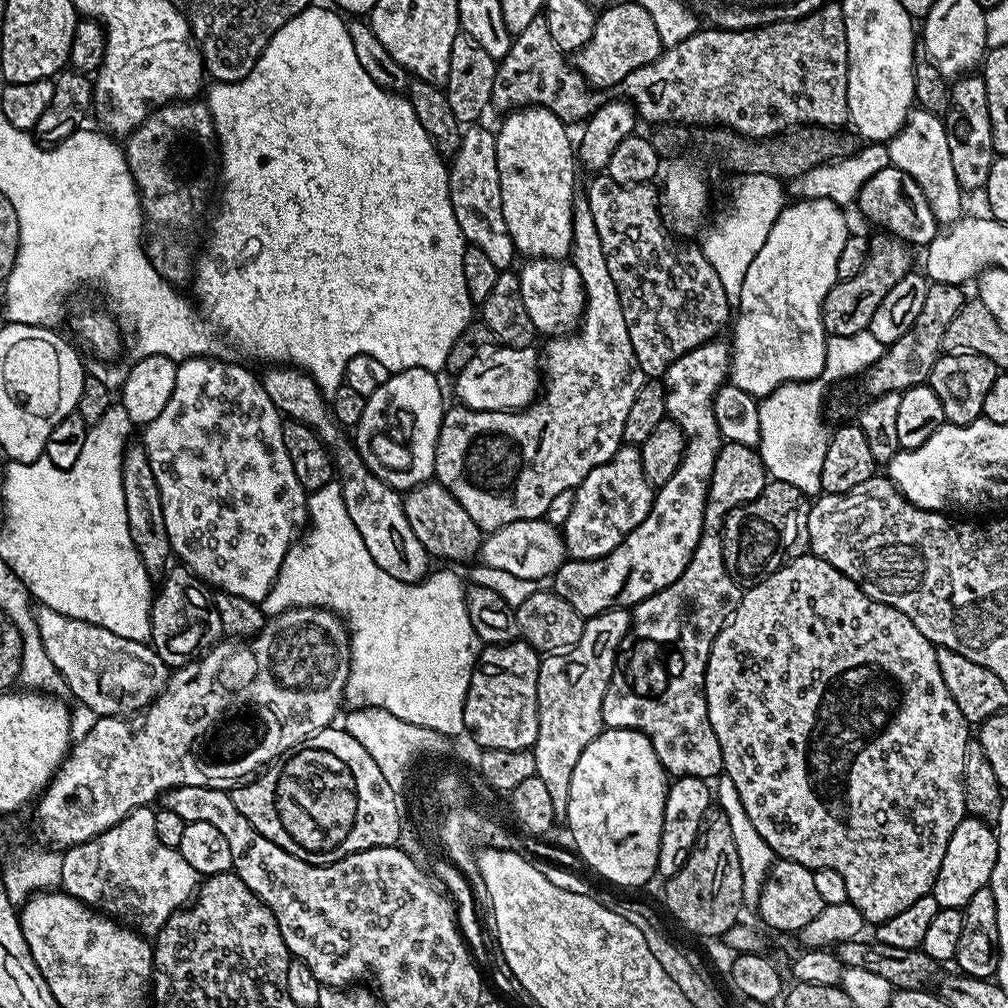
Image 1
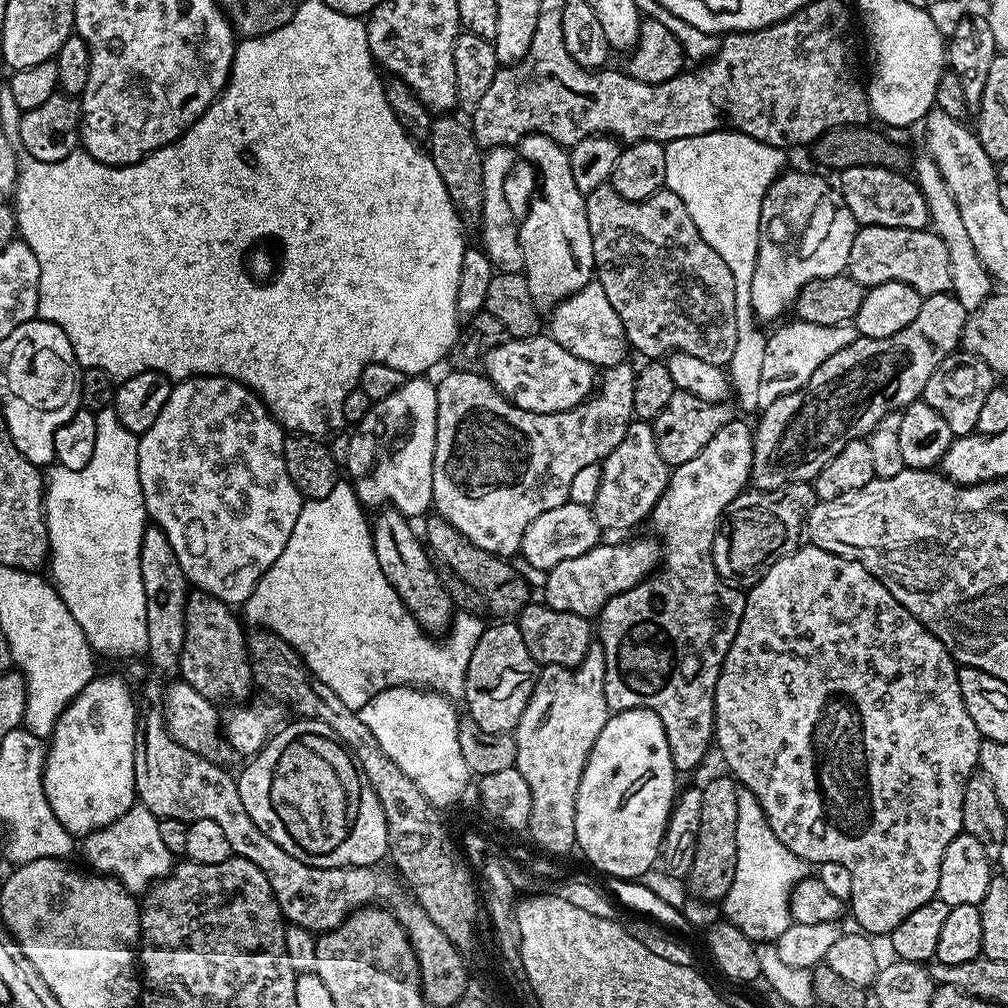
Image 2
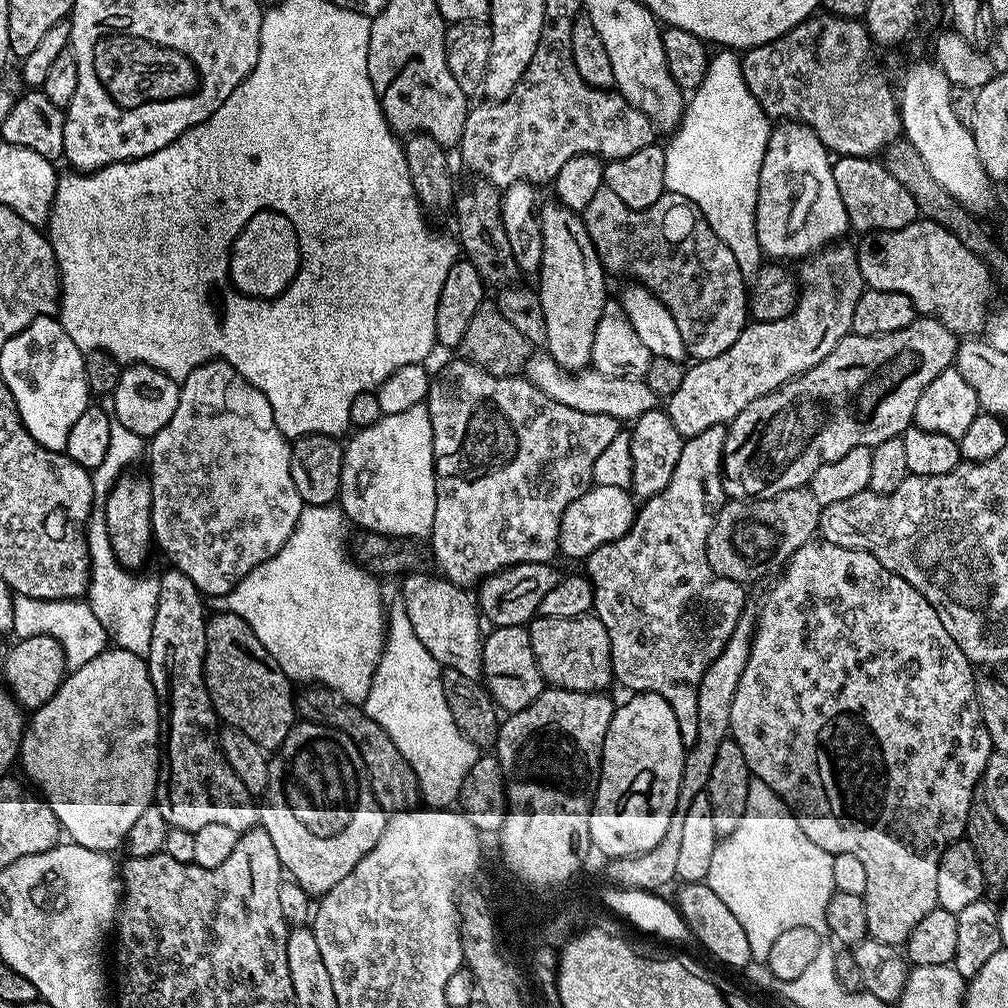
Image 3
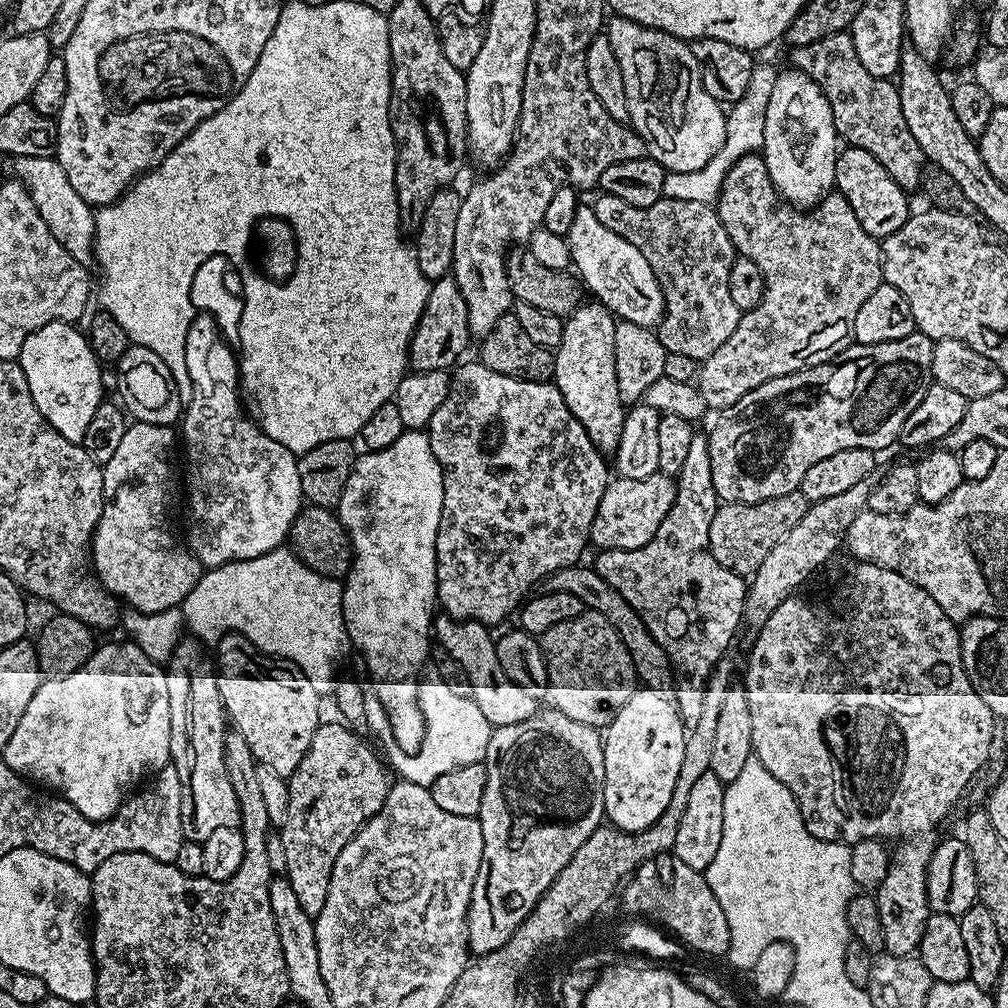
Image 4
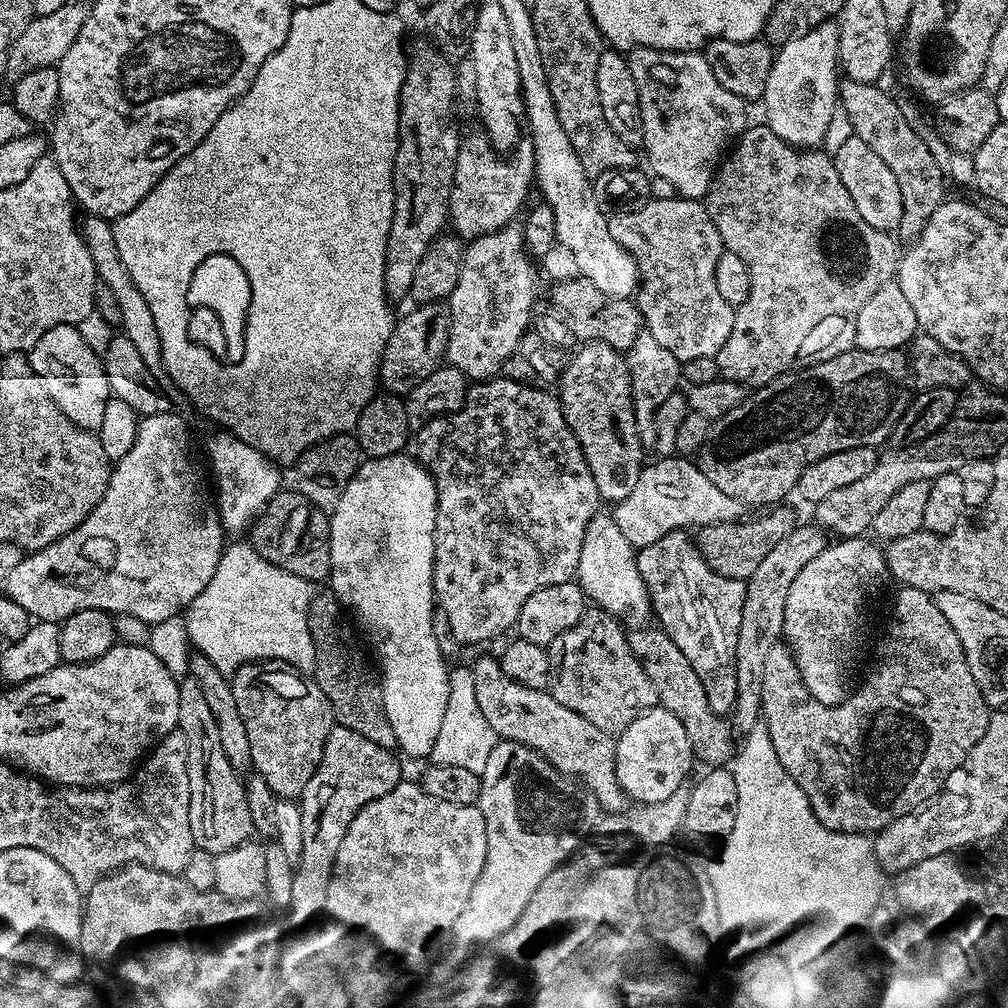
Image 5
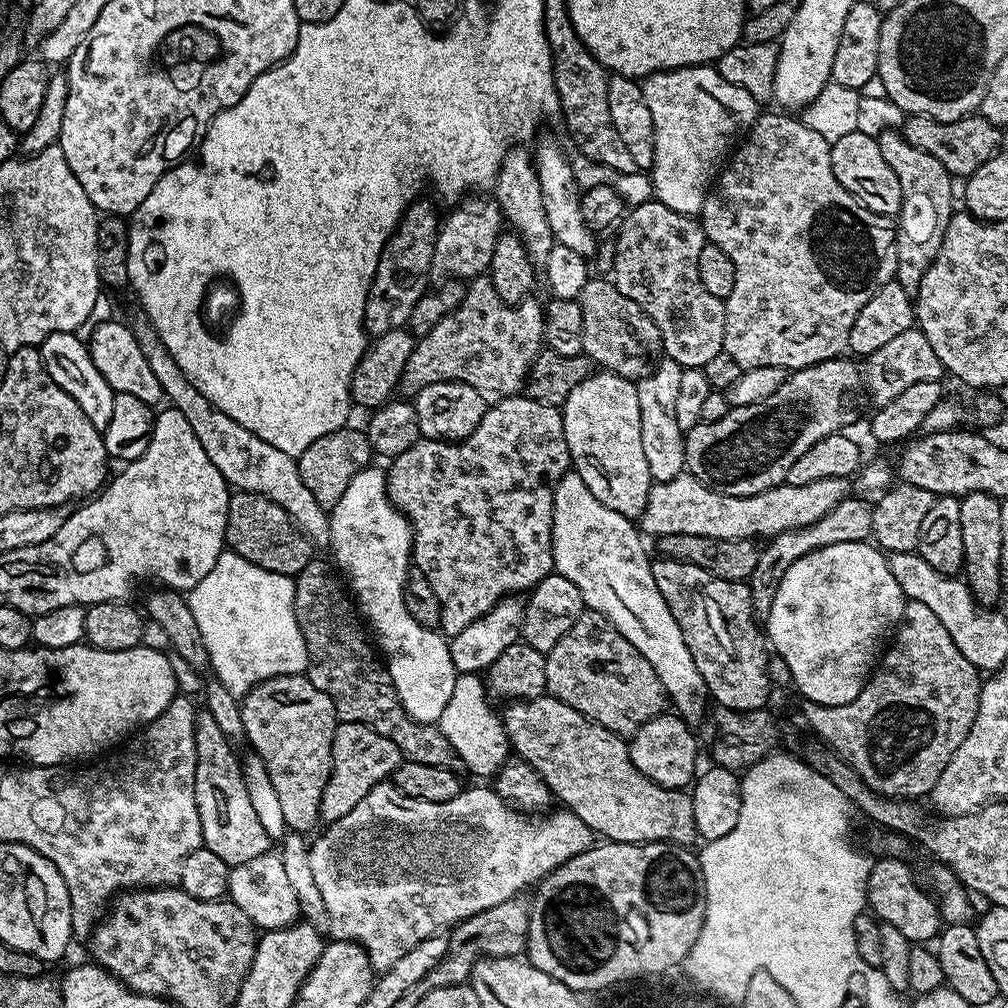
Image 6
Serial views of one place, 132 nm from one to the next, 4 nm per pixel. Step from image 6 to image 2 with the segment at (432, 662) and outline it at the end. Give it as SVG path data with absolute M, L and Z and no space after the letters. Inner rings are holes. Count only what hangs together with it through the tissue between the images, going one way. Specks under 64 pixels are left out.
M428 378L405 379L403 386L394 390L394 394L390 394L390 398L382 398L373 403L366 418L362 418L362 422L355 425L356 436L352 436L348 440L349 477L347 476L347 479L350 481L352 489L356 491L356 497L361 504L372 510L379 510L385 506L396 508L409 518L420 515L423 517L433 507L432 463L436 445L437 418L436 384L428 381Z

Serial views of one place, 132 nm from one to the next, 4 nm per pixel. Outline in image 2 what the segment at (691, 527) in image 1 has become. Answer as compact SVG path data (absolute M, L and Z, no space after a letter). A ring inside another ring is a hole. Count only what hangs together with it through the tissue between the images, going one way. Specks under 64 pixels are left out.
M632 540L629 544L601 542L595 548L586 550L586 554L578 554L578 558L566 558L566 562L558 562L558 566L547 569L543 603L559 612L585 618L599 617L610 598L630 590L661 567L661 545L652 540Z

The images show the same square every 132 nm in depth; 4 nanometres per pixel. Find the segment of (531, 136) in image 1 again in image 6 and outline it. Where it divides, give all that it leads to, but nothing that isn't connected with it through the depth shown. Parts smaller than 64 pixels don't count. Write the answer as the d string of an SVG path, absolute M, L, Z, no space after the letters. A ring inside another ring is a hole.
M605 370L593 371L592 375L586 377L578 386L574 386L574 390L570 390L570 394L566 398L566 402L562 406L562 415L564 418L564 433L566 434L566 446L568 447L568 458L571 467L580 475L582 482L586 482L586 486L590 486L590 494L594 494L594 498L598 498L598 502L602 506L610 506L610 510L618 510L618 514L629 518L638 518L646 510L646 502L648 495L654 483L650 474L650 466L646 466L646 453L642 450L642 418L640 417L640 407L638 406L638 390L635 383L626 377L620 377L618 373L612 373Z

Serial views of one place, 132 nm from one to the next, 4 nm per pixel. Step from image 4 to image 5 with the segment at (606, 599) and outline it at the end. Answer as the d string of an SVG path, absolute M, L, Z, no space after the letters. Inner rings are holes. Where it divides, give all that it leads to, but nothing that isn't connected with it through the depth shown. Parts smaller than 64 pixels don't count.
M632 626L627 629L628 645L638 658L642 670L646 670L646 678L656 691L659 707L666 709L678 722L682 722L682 730L686 730L686 738L690 738L693 757L704 766L724 766L733 759L738 747L732 741L734 729L721 713L710 710L710 702L706 702L706 690L702 690L702 682L698 674L694 674L694 666L686 662L686 654L674 646L674 642L664 633L663 628L651 626Z

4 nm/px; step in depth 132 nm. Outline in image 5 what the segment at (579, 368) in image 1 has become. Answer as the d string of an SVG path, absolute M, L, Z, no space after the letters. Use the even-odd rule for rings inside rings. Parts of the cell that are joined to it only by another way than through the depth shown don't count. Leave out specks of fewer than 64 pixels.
M493 378L491 380L481 380L471 385L470 391L465 395L464 405L457 412L450 412L447 416L436 416L429 420L427 424L423 424L414 436L414 448L418 453L418 459L425 468L428 469L432 480L436 483L436 533L434 534L434 562L432 563L432 591L434 593L435 603L438 605L439 611L446 614L446 618L450 618L450 630L454 634L454 638L459 640L461 645L480 644L483 640L492 640L495 636L500 636L509 627L515 625L518 614L522 610L522 606L526 606L526 598L530 598L530 594L534 594L538 590L542 590L546 586L554 586L555 584L567 584L575 577L576 567L578 566L578 558L582 552L582 542L584 534L588 529L588 523L592 517L597 515L598 506L601 507L602 501L598 494L598 486L594 486L594 474L590 474L590 466L586 462L586 458L582 454L582 446L576 441L576 436L572 433L572 427L566 422L564 410L560 407L560 401L555 395L551 396L551 391L543 388L537 388L531 384L519 384L507 378Z

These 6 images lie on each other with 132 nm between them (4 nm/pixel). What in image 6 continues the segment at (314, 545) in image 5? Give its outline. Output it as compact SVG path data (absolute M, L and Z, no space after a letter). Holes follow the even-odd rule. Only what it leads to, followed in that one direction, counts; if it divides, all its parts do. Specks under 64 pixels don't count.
M238 490L229 495L225 545L254 566L293 578L314 558L314 546L297 531L286 512L257 492Z

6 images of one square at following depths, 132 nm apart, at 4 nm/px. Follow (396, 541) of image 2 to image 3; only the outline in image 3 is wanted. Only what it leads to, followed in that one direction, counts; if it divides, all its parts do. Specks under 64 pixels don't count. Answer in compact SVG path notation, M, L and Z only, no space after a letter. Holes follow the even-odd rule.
M417 570L403 577L402 603L410 618L410 626L414 626L418 642L430 650L441 669L458 670L458 674L466 674L466 678L479 681L484 675L482 650L485 633L480 632L482 613L477 597L461 585L444 579L443 575L435 575L427 576L424 570Z

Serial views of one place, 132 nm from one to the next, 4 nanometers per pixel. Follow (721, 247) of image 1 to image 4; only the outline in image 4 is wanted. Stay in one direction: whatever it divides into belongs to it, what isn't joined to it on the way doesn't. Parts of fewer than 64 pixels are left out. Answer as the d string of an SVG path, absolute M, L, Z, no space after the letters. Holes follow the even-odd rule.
M757 63L753 67L746 93L740 100L731 105L731 108L727 111L727 136L724 138L722 148L714 154L710 162L700 171L667 173L663 180L663 197L665 199L702 201L704 204L715 203L720 194L721 184L725 180L725 174L729 172L730 166L738 158L751 155L763 147L767 103L770 102L770 93L774 90L777 75L777 68L775 69L770 64Z

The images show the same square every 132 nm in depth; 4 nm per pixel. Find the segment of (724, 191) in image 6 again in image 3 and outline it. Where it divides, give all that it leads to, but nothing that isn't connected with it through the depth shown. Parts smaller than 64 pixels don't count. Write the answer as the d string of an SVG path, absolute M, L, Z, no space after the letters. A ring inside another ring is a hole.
M833 242L819 252L813 252L799 265L798 295L789 316L778 318L778 322L749 322L744 325L742 334L734 338L734 346L730 346L730 350L722 350L722 354L714 358L697 360L691 365L693 368L685 367L678 390L674 390L674 394L666 400L667 414L671 422L674 422L678 434L687 438L701 434L715 424L731 424L737 414L750 406L750 402L770 394L775 388L781 388L787 380L818 366L818 362L822 362L822 358L826 358L826 354L830 354L830 350L834 350L842 338L850 335L854 306L858 306L858 298L866 291L866 285L856 257L857 249L844 243Z

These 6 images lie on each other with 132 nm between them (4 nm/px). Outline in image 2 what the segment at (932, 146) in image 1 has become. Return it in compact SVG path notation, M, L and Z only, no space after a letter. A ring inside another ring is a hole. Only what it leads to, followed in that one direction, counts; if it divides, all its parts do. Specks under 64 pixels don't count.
M921 154L914 160L914 179L920 187L920 193L928 207L928 219L931 231L936 233L948 251L948 265L952 271L951 291L962 302L969 314L975 314L984 305L986 298L993 295L994 281L984 268L984 263L974 250L974 242L970 242L970 234L966 234L966 226L962 223L962 214L958 210L958 202L954 202L954 194L950 194L950 186L946 186L946 178L942 178L942 170L934 163L931 156Z

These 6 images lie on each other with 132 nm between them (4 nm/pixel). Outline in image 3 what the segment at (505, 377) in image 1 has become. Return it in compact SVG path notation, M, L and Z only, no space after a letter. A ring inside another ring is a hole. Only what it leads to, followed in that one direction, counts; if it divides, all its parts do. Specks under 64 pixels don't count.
M533 354L526 361L526 378L538 390L542 390L554 402L562 402L562 406L570 406L574 410L582 410L590 414L606 414L621 422L635 422L640 415L655 409L658 397L652 393L650 386L642 379L610 378L595 370L568 372L554 358L547 354Z

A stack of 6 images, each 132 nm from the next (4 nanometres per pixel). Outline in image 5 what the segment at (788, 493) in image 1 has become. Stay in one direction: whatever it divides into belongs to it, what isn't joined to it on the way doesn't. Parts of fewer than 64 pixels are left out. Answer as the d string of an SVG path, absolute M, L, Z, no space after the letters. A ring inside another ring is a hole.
M769 507L753 520L741 518L721 524L703 524L694 532L696 549L700 551L700 556L710 566L710 570L722 574L722 578L746 582L750 574L758 570L762 558L766 558L766 554L770 554L770 550L774 550L774 546L778 546L778 542L782 542L782 538L786 538L790 530L797 528L798 519L796 520L795 510L784 507Z

